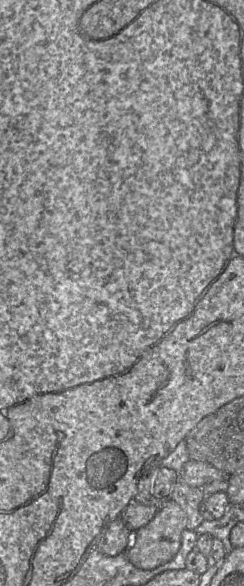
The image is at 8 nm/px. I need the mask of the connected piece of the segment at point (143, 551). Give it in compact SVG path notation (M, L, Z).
M166 500L155 517L136 532L131 532L133 546L127 551L127 558L137 568L151 570L171 561L179 551L182 543L182 533L186 528L187 515L181 506L172 500Z

